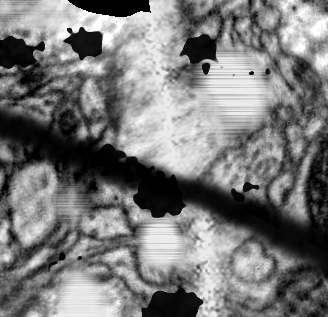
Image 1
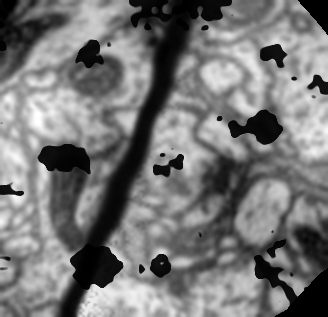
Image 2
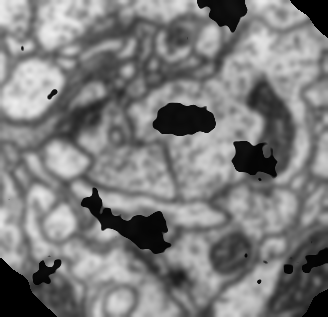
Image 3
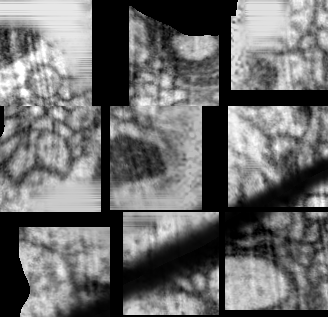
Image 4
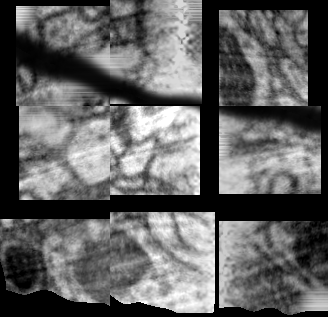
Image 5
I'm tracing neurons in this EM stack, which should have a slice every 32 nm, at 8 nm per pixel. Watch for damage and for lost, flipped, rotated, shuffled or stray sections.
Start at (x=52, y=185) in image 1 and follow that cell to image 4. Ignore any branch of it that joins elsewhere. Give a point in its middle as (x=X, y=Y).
(x=236, y=283)

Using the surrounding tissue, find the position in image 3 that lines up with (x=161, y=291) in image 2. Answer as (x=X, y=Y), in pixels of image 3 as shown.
(x=133, y=16)

